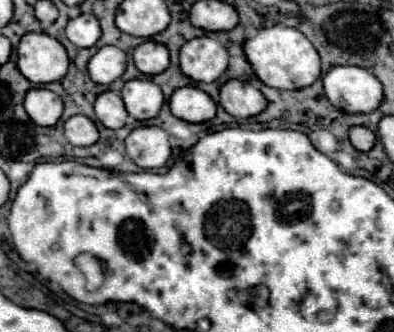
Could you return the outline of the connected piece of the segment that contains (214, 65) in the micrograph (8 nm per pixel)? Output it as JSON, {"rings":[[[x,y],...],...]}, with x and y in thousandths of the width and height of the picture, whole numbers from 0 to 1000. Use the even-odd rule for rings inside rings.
{"rings":[[[533,111],[487,117],[457,148],[457,208],[487,244],[548,244],[574,214],[579,178],[574,142]]]}

